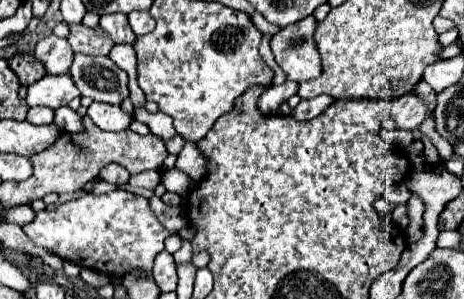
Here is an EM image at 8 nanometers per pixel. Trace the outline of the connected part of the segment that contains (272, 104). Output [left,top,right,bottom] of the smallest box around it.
[258,80,298,116]

